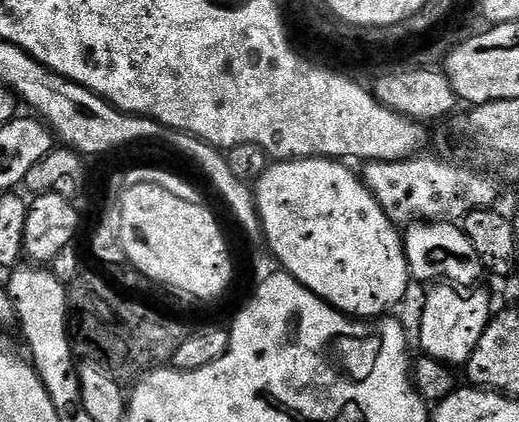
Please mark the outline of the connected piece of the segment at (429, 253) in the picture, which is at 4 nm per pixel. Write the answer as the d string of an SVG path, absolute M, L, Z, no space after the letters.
M415 220L403 234L403 251L407 254L407 267L416 283L450 284L456 288L475 288L485 278L481 256L473 249L462 225L451 220Z

